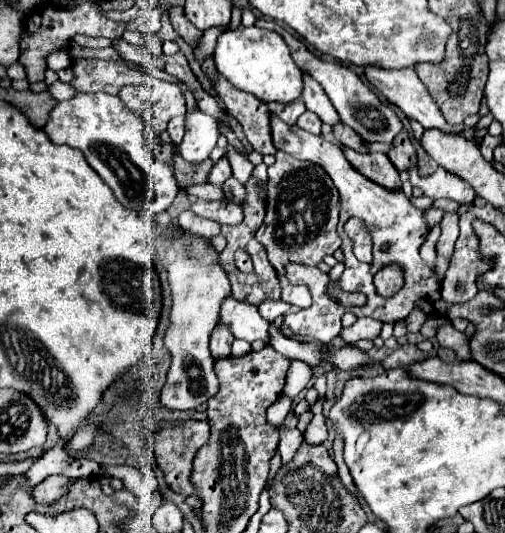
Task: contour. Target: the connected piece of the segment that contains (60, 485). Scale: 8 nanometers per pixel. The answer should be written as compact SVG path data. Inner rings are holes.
M59 474L49 476L31 490L31 496L33 496L33 500L37 500L37 504L45 504L45 506L55 504L63 494L69 492L71 482L73 482L73 478L69 478L69 476L59 476Z

